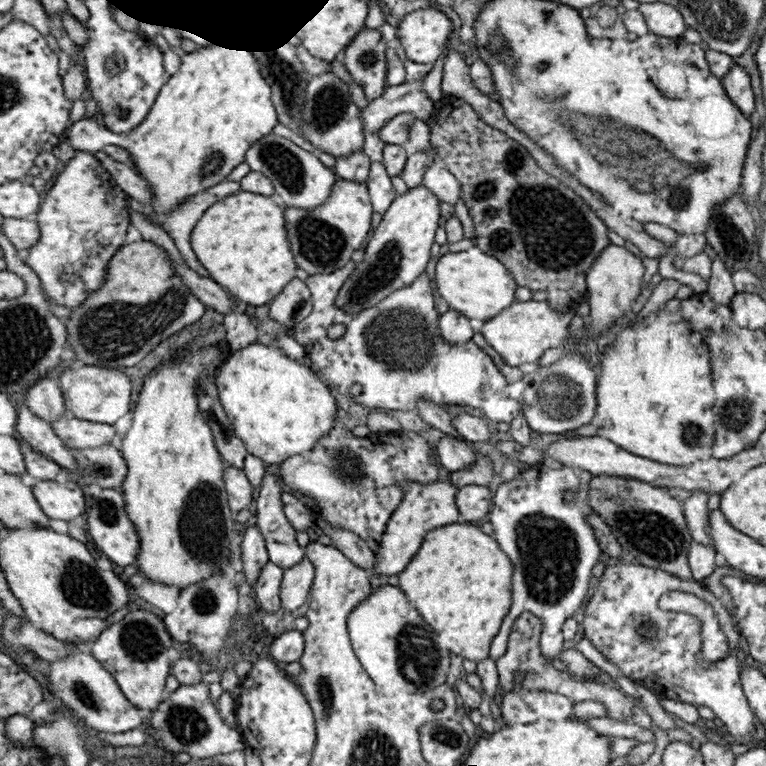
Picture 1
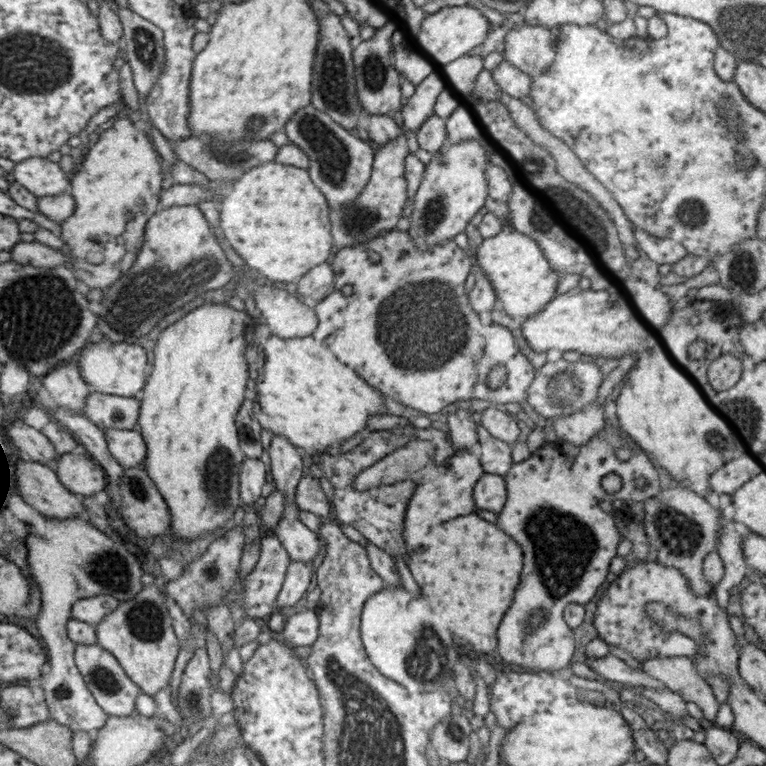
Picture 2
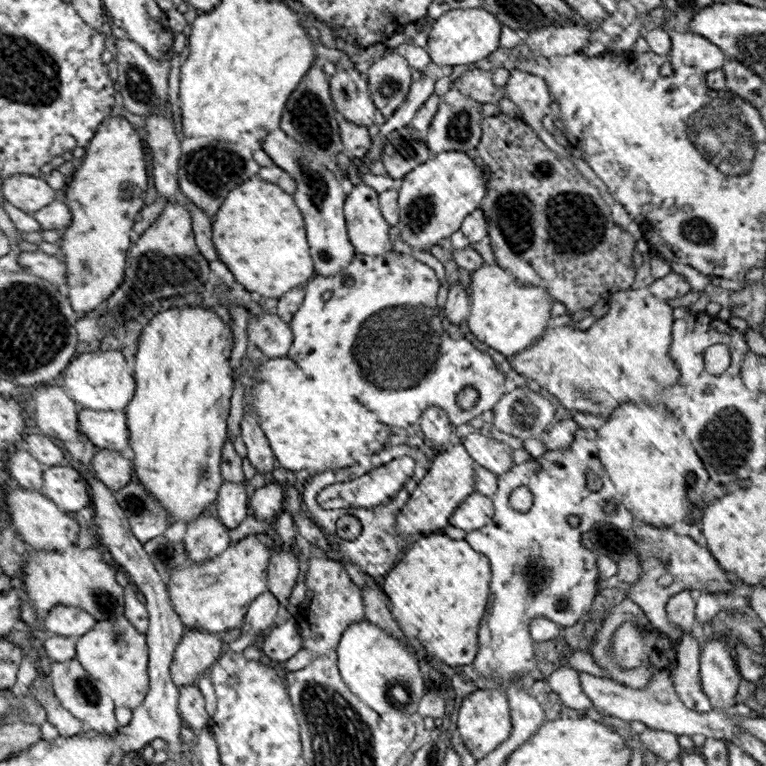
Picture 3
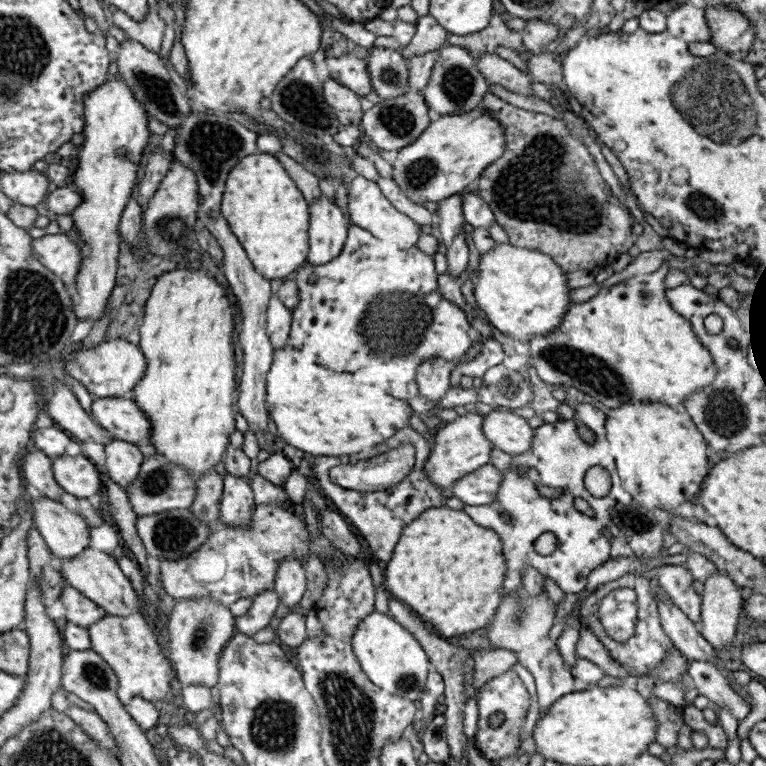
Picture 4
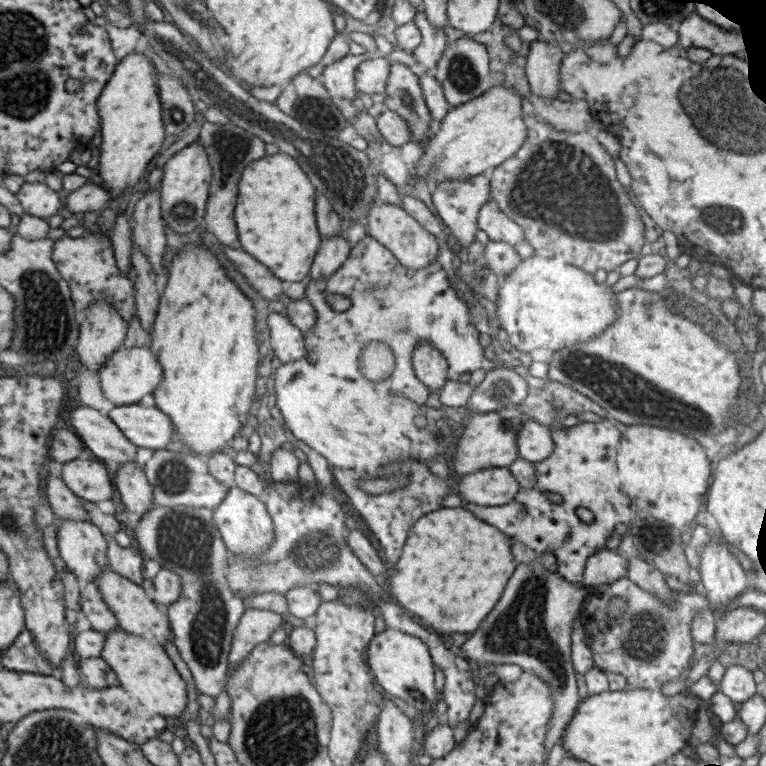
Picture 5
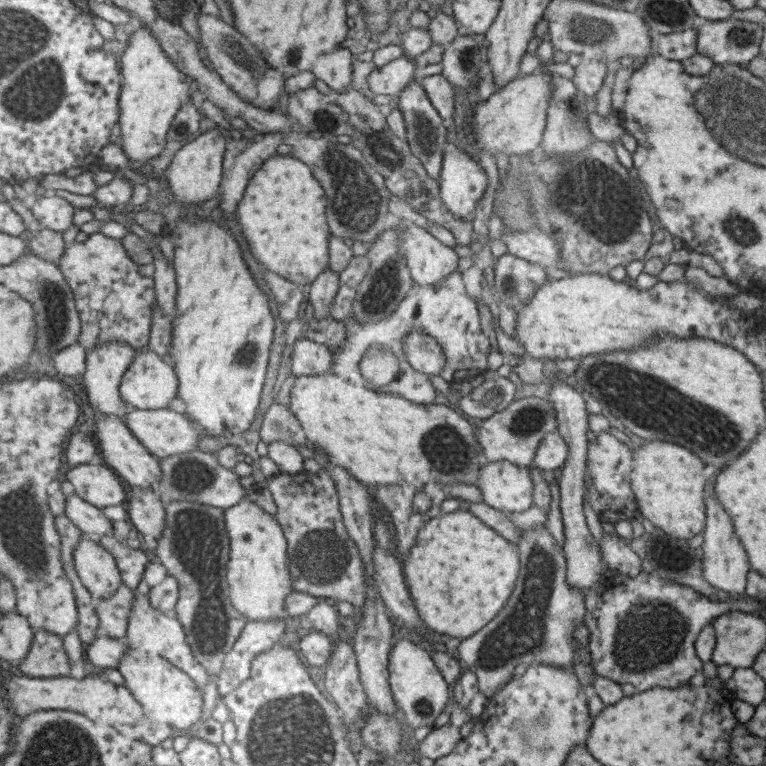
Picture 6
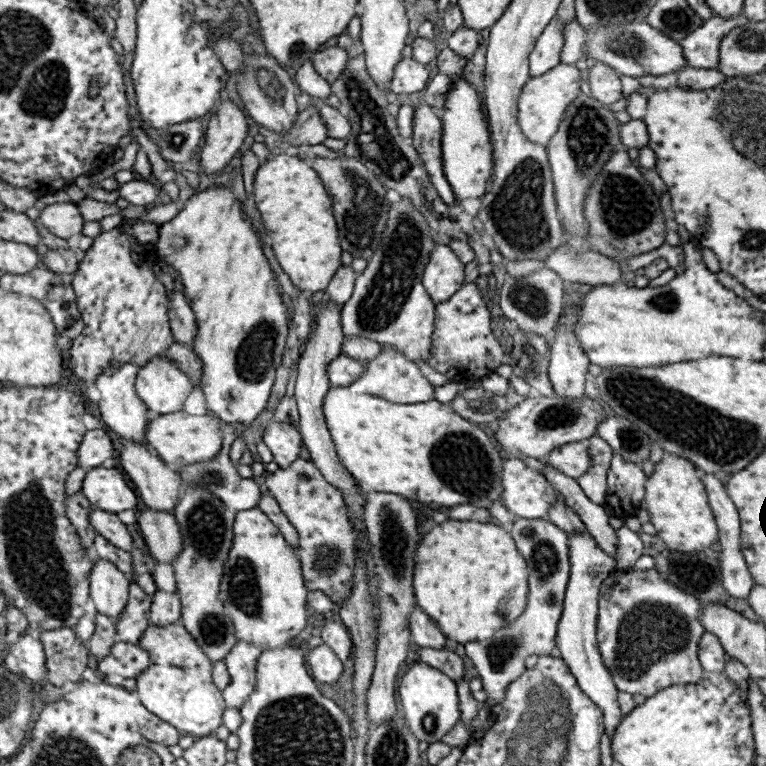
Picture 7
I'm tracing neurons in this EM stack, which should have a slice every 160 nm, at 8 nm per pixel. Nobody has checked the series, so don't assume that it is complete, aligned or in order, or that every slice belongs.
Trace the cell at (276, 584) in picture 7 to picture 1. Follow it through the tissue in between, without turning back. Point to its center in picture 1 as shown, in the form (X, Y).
(236, 486)

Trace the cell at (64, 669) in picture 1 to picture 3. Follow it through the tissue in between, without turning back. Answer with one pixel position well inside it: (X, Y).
(81, 695)

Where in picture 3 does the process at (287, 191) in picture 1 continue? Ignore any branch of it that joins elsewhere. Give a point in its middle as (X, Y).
(318, 192)

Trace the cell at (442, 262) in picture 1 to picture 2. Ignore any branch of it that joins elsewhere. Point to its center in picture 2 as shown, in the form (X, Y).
(524, 286)

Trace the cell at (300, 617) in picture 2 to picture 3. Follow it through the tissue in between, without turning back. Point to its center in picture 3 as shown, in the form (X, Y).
(283, 642)

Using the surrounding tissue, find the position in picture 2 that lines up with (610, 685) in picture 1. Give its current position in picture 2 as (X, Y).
(610, 674)

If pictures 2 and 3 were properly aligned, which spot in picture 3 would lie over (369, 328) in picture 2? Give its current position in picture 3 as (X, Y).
(339, 343)

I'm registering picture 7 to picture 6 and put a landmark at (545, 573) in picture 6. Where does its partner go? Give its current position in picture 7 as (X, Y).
(545, 573)

